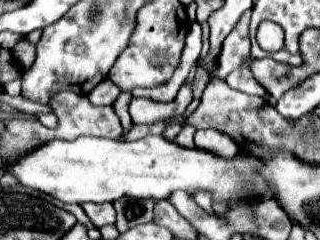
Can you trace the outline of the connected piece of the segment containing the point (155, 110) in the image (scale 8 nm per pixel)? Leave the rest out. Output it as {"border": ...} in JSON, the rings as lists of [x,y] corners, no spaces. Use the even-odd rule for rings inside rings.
{"border":[[[191,82],[183,84],[177,98],[173,102],[161,104],[147,98],[133,98],[129,104],[129,114],[135,124],[155,124],[155,122],[171,122],[177,116],[183,116],[187,106],[193,100]]]}

